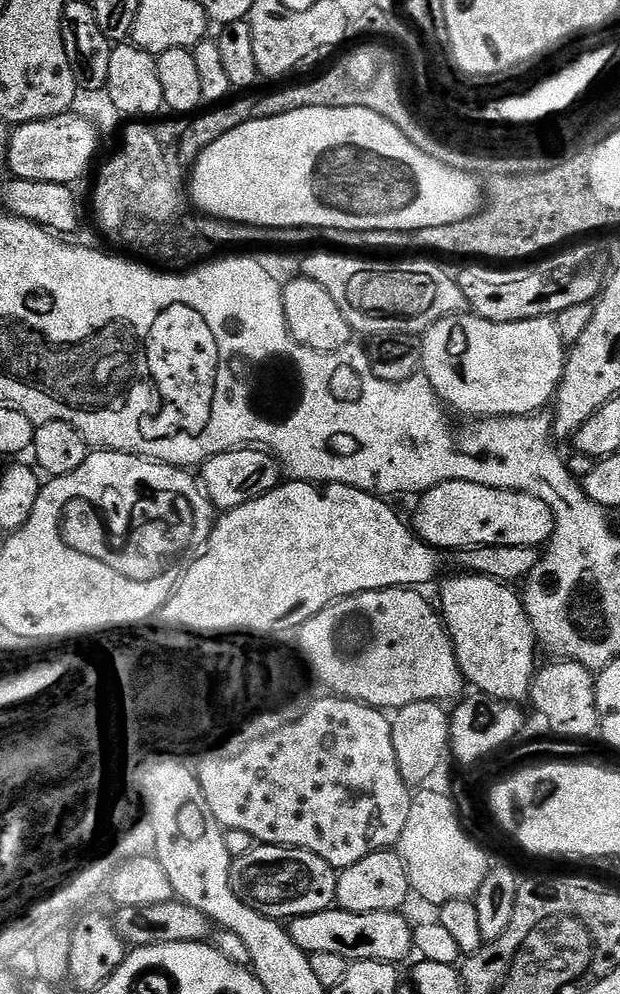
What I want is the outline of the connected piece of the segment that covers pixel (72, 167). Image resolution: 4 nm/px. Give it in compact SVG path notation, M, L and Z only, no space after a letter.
M65 114L49 120L15 125L8 138L7 171L12 171L9 173L18 180L69 186L75 185L75 180L82 179L96 156L100 136L90 121L72 115Z

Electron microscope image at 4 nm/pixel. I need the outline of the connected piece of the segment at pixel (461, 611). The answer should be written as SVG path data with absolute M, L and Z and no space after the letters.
M459 575L450 577L441 586L439 607L446 617L460 673L471 687L473 684L478 691L485 692L485 697L509 702L527 701L532 691L532 678L538 671L538 641L524 612L523 599L517 589L516 592L512 589L515 587L493 580L491 576Z

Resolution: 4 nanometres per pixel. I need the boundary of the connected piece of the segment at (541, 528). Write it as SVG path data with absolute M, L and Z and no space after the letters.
M442 482L431 488L429 492L423 493L421 500L424 501L416 508L417 524L414 524L414 531L423 543L437 550L445 550L444 548L463 550L495 544L540 548L547 545L556 529L556 519L552 508L546 506L546 502L525 492L512 492L508 488L478 486L478 482Z

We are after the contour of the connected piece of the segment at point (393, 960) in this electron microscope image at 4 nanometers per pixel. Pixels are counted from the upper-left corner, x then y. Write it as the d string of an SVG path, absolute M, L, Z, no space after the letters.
M333 906L318 914L293 916L287 925L294 943L309 954L338 954L349 962L380 960L383 964L399 965L414 952L414 928L400 912L358 914Z

